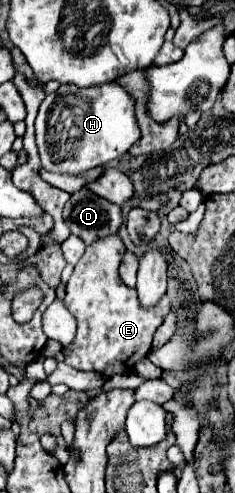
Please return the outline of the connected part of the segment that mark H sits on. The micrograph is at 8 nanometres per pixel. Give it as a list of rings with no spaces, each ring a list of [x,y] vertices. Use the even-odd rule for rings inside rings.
[[[104,82],[90,88],[78,88],[72,84],[62,84],[56,92],[48,94],[38,108],[36,116],[36,146],[42,160],[42,166],[52,172],[80,174],[88,168],[106,164],[114,158],[120,158],[128,148],[140,138],[140,128],[134,114],[134,98],[118,82]]]

